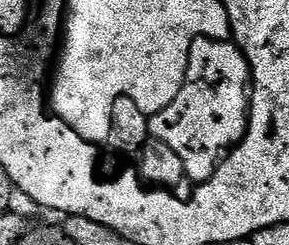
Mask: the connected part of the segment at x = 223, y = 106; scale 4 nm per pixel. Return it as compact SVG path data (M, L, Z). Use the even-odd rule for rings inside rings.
M197 37L190 48L188 71L184 87L180 87L180 95L176 95L176 99L172 99L172 103L168 103L164 111L149 118L151 138L172 147L183 167L188 166L189 169L190 153L194 156L190 169L198 183L218 170L218 164L223 157L246 134L250 99L248 93L242 90L242 85L249 88L250 80L234 81L234 77L218 77L218 73L234 73L234 69L242 69L242 62L246 57L243 54L238 57L238 61L234 61L234 57L226 57L227 45L222 40ZM198 69L202 69L206 77L198 77Z

